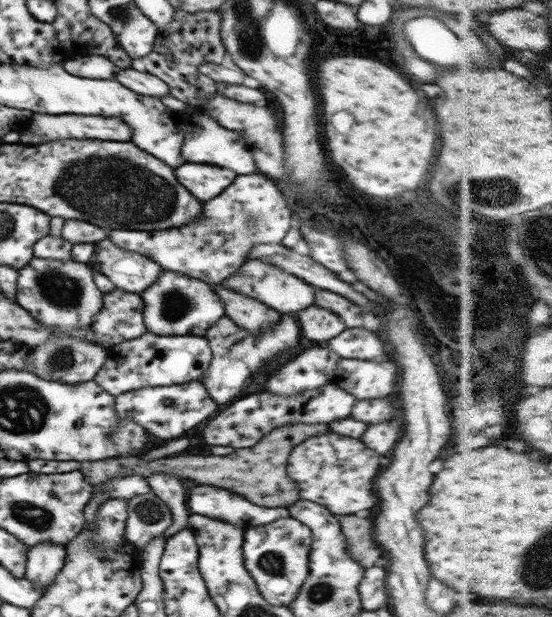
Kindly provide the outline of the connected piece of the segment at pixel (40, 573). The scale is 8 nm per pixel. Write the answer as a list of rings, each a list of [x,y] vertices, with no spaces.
[[[43,542],[27,549],[27,570],[25,578],[32,583],[48,588],[62,570],[67,557],[63,544]]]

